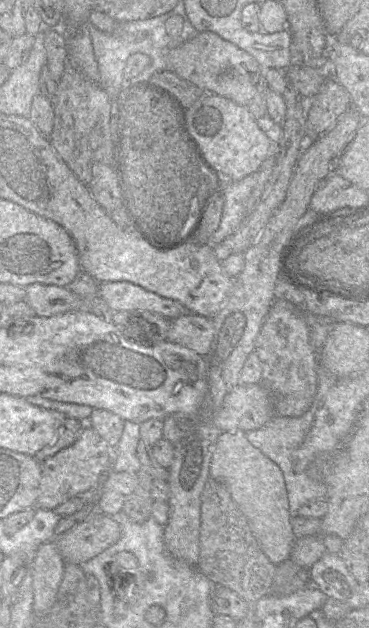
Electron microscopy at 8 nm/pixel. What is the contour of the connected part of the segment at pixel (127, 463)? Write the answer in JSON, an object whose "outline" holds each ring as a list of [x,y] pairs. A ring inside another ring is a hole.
{"outline":[[[125,421],[122,436],[116,446],[111,449],[111,470],[137,474],[141,467],[137,457],[139,440],[140,425]]]}

